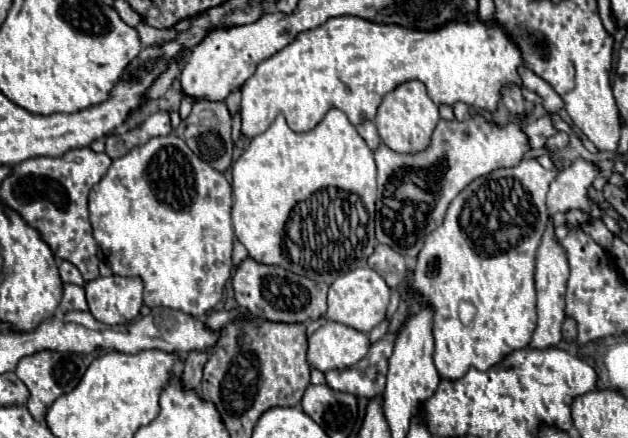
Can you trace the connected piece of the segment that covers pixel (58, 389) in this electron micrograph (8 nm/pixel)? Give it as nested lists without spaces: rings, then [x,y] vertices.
[[[43,350],[43,352],[37,352],[33,356],[25,356],[21,358],[21,362],[17,364],[17,378],[29,388],[31,392],[31,398],[27,402],[27,408],[31,412],[31,416],[37,420],[37,422],[43,422],[45,420],[45,414],[49,410],[49,406],[63,394],[69,394],[83,378],[87,366],[85,362],[81,360],[79,354],[69,354],[69,352],[53,352],[53,350]]]

